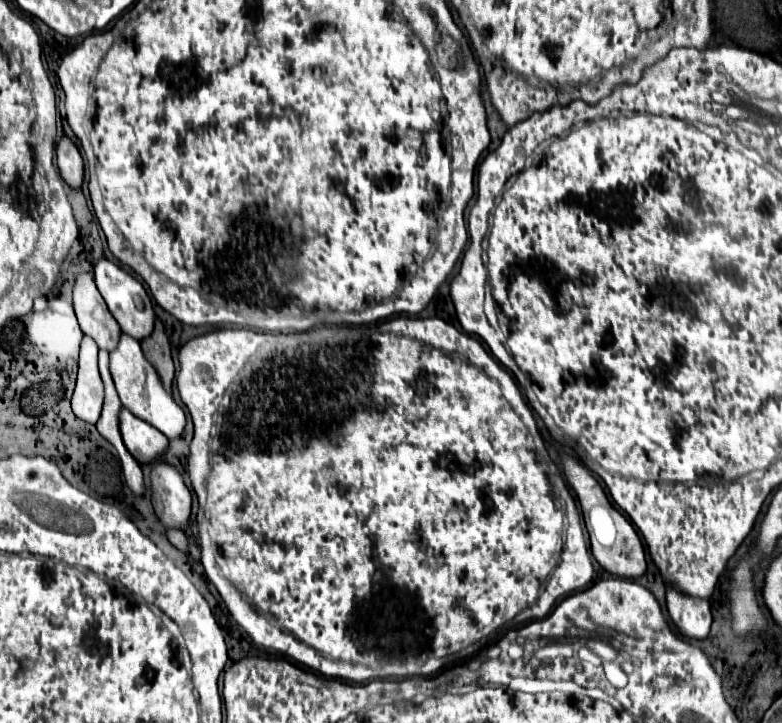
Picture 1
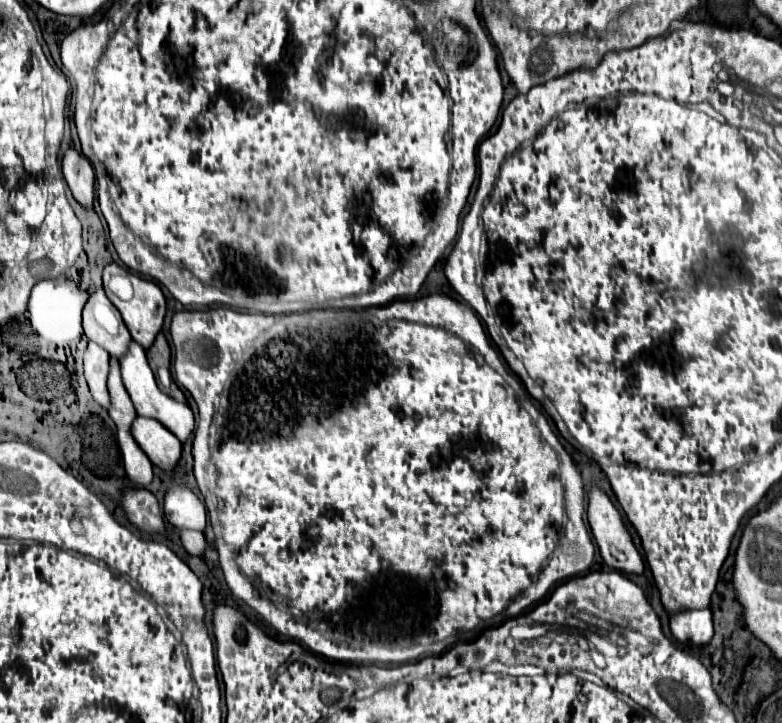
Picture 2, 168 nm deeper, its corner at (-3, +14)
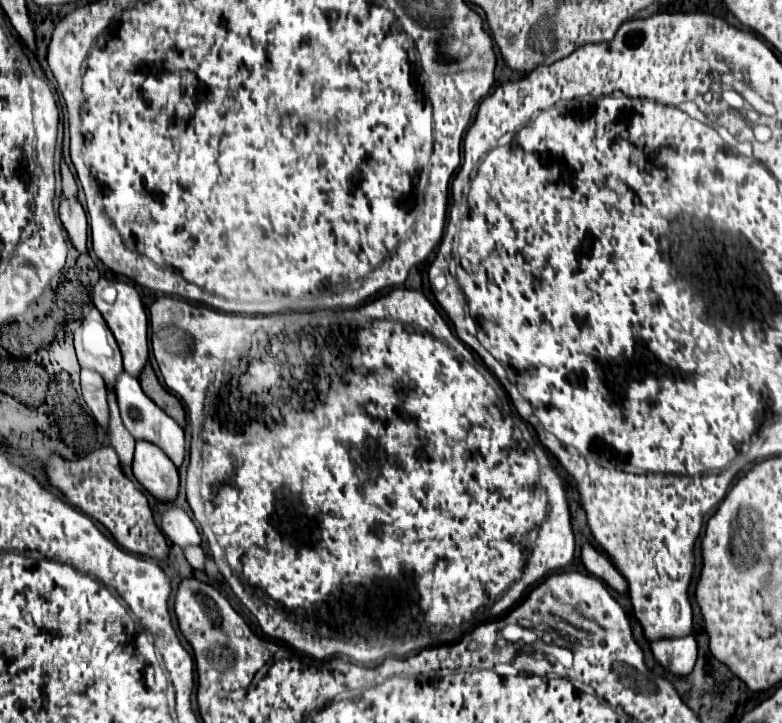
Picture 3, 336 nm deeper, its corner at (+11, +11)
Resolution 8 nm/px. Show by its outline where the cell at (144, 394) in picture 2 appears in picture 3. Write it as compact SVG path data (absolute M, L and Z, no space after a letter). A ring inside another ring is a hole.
M122 373L118 377L118 381L116 381L116 397L118 397L122 423L130 431L130 435L134 439L142 439L142 441L154 443L156 447L160 447L172 459L172 463L176 467L180 467L182 461L184 461L184 431L182 431L182 427L172 417L168 417L150 397L146 397L146 393L142 391L138 379L128 375L128 373Z

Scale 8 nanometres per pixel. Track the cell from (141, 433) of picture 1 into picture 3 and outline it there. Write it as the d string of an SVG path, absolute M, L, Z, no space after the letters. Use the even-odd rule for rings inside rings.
M136 441L132 473L138 483L158 501L172 503L178 497L180 477L168 455L152 443Z

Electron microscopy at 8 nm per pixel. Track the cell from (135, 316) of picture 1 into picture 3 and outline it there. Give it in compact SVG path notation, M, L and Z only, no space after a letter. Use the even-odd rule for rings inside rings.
M100 279L92 291L92 301L94 301L96 309L102 313L106 325L110 327L110 331L114 333L114 337L118 341L118 347L124 357L124 371L140 377L142 369L148 363L148 319L144 313L144 305L140 301L138 291L132 285L122 283L122 281L112 281L114 286L108 285L110 285L108 279ZM104 287L106 288L104 289ZM102 289L104 290L102 291Z

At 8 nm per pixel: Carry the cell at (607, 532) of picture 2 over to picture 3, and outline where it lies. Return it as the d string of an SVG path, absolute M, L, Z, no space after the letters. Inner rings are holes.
M584 543L584 547L582 547L582 563L584 563L584 567L588 569L590 575L602 579L614 591L618 591L618 593L628 591L628 585L626 585L624 577L610 565L608 559L604 559L604 555L598 549L594 549L588 543Z

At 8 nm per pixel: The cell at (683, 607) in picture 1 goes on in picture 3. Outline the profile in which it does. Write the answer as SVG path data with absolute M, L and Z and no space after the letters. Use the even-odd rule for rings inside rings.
M686 635L680 639L660 639L650 645L654 659L672 675L686 677L696 663L696 639Z

